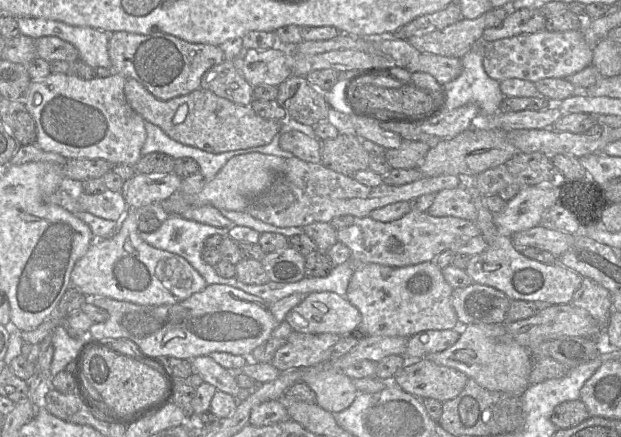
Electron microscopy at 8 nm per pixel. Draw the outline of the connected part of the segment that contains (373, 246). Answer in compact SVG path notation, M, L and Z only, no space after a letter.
M410 210L401 218L381 222L370 216L355 219L354 223L337 231L337 240L351 250L351 259L358 264L377 263L391 267L403 267L433 261L435 257L462 238L479 236L475 221L459 217L434 217L427 212Z

